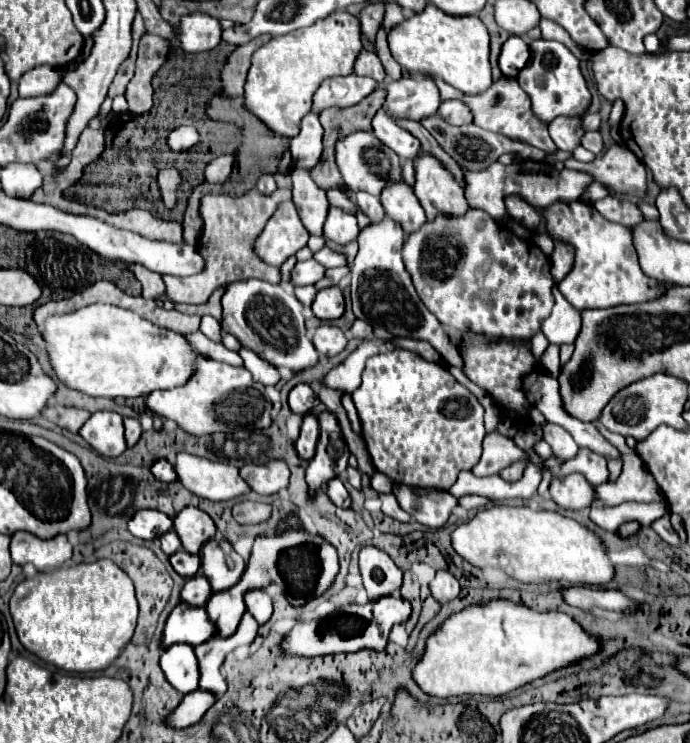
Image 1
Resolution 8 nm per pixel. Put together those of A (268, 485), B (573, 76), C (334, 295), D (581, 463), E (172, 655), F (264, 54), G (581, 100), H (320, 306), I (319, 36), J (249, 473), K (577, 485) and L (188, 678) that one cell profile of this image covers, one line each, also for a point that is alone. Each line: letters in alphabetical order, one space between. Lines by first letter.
A J
B G
C H
D
E L
F I
K

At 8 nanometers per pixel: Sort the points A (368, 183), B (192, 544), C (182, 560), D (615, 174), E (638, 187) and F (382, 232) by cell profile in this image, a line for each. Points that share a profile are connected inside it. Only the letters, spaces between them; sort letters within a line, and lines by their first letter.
A
B
C
D E
F

